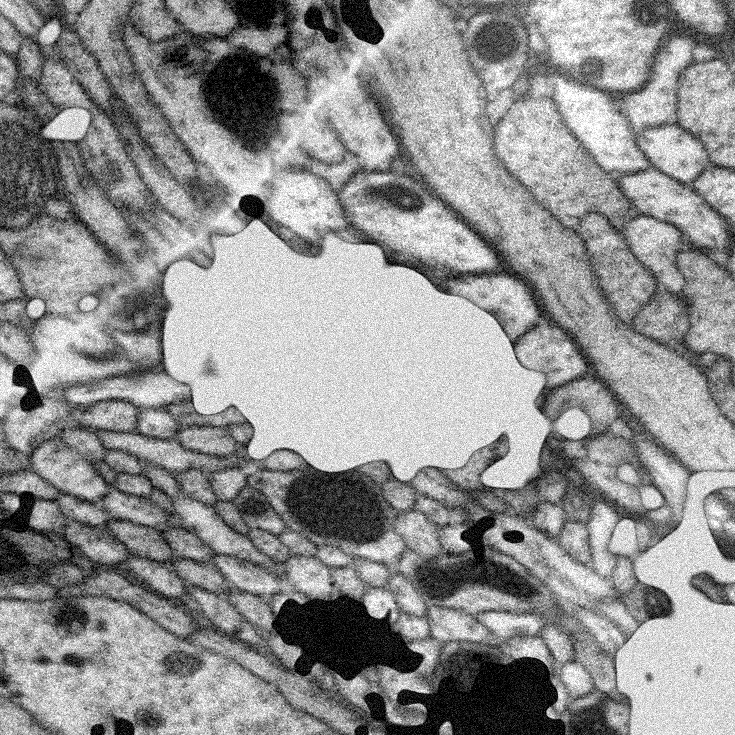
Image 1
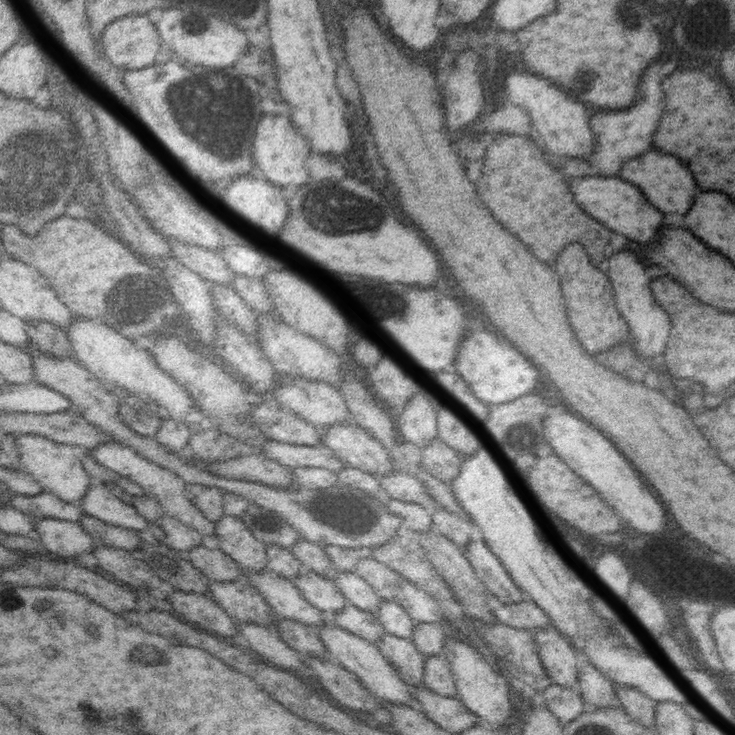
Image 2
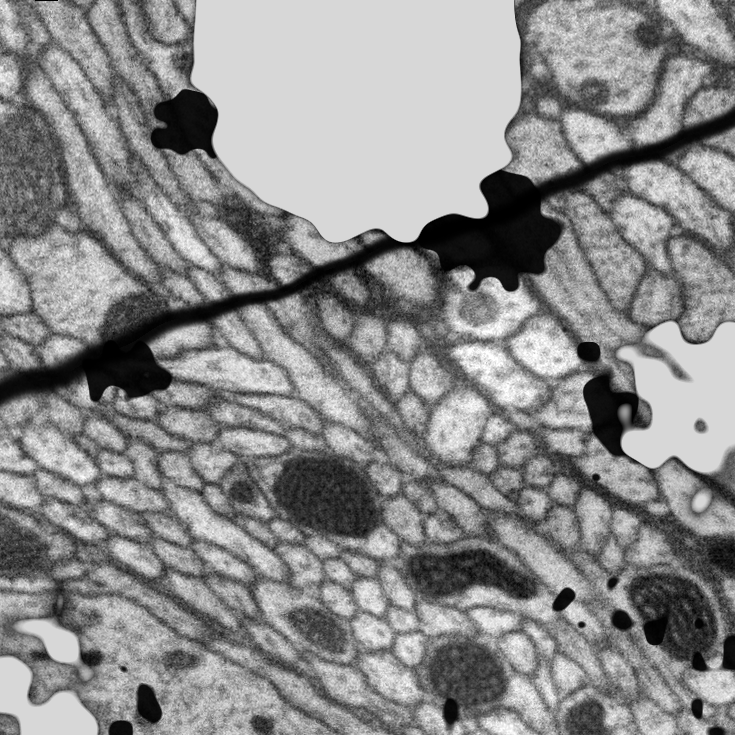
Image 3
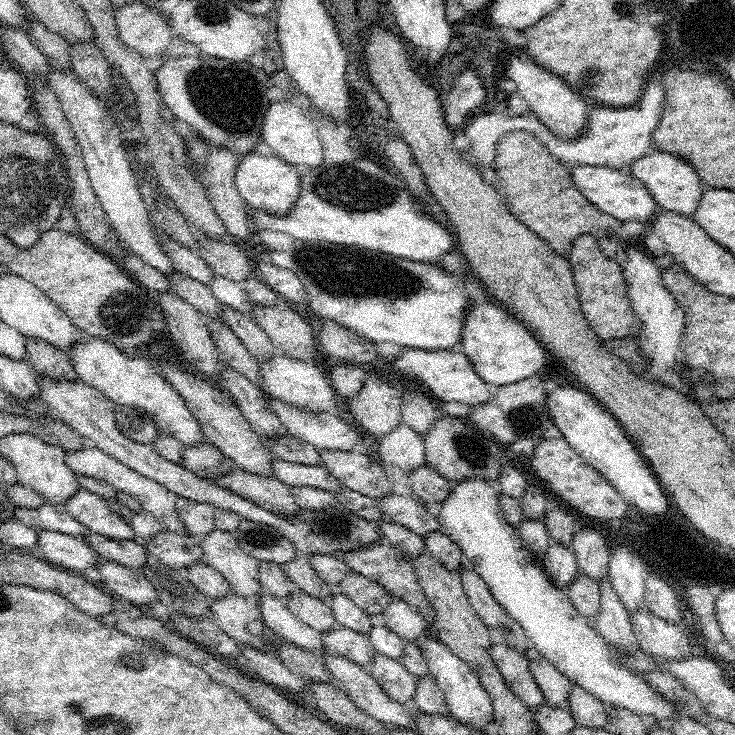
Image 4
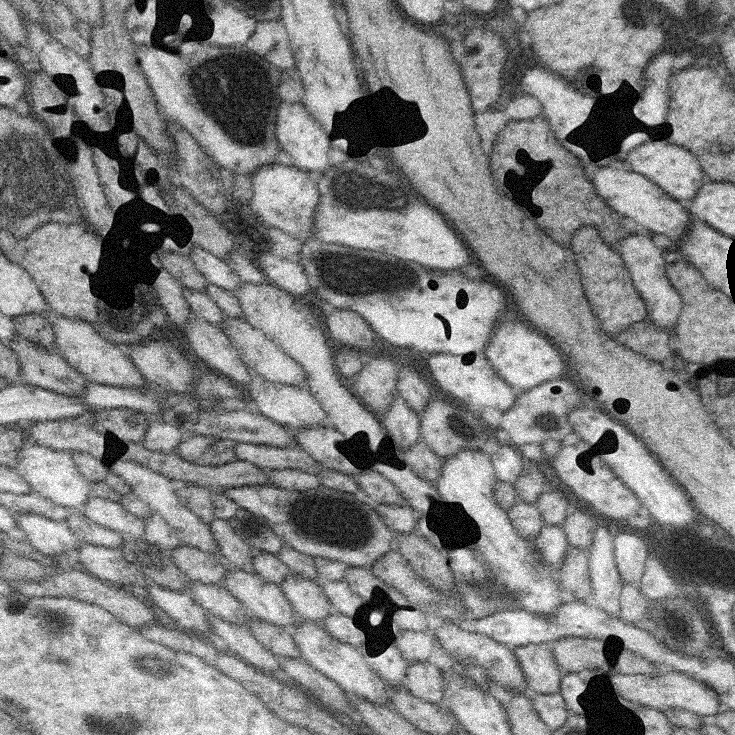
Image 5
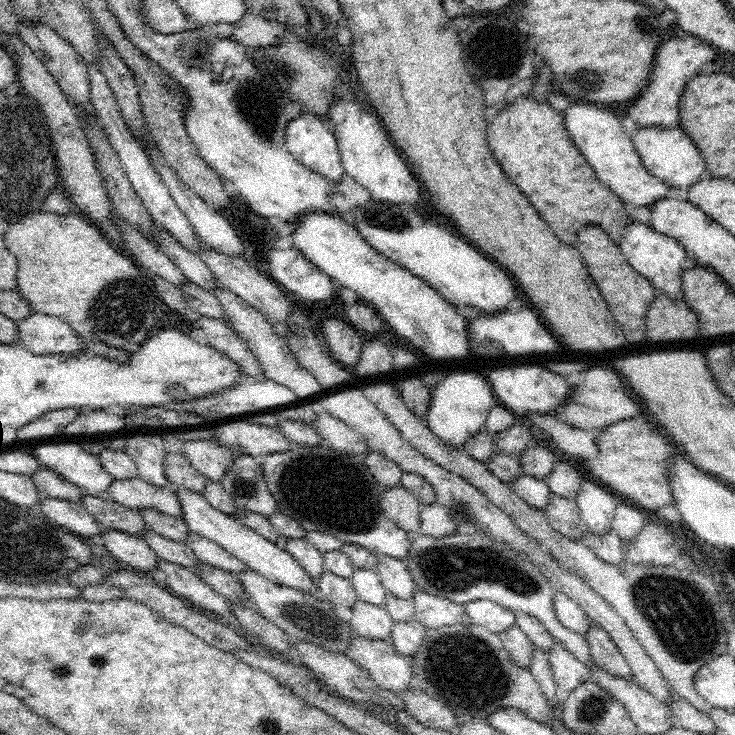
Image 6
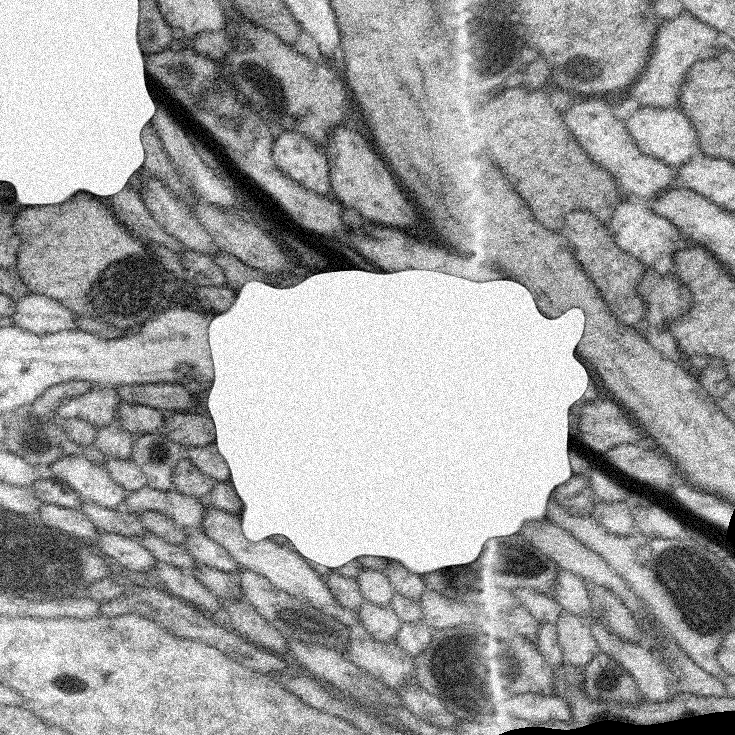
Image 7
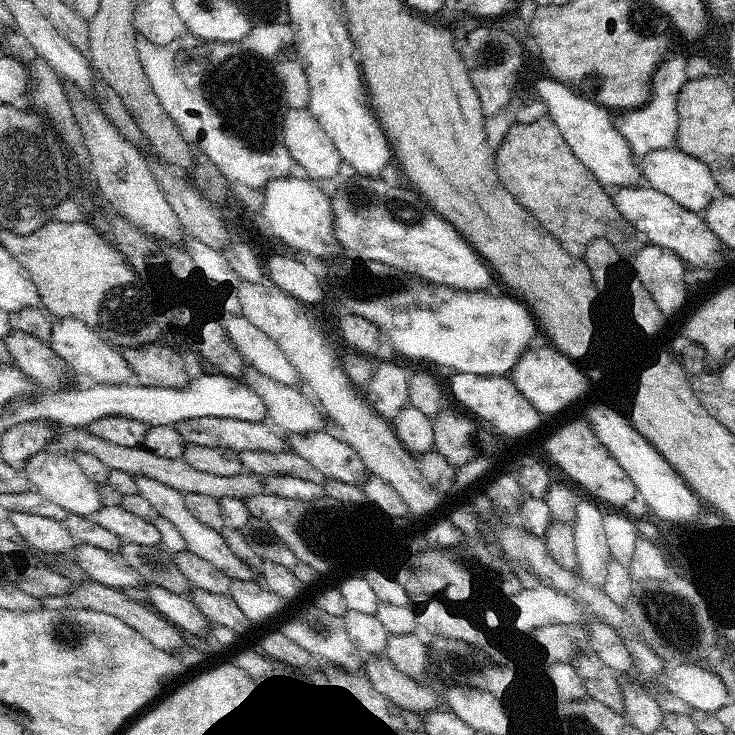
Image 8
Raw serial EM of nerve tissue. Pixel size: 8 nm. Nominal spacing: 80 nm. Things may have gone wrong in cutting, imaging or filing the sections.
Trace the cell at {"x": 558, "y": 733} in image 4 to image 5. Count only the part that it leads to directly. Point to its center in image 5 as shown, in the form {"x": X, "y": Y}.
{"x": 551, "y": 708}

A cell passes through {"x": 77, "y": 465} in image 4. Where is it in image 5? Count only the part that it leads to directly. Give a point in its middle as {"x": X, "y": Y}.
{"x": 160, "y": 492}

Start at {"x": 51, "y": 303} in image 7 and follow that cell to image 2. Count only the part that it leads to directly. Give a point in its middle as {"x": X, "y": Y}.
{"x": 96, "y": 346}

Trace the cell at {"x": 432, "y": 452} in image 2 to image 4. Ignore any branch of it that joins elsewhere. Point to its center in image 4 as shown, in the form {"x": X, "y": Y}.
{"x": 429, "y": 487}

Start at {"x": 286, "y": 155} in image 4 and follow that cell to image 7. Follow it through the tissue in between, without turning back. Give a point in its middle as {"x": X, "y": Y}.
{"x": 296, "y": 157}

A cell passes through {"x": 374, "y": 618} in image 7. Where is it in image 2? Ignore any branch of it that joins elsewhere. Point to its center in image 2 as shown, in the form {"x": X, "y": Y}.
{"x": 401, "y": 653}

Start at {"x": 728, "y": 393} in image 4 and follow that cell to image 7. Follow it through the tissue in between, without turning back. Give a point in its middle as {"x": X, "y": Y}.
{"x": 722, "y": 322}

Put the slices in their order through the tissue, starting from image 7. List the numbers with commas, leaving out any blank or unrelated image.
7, 6, 3, 1, 8, 5, 2, 4

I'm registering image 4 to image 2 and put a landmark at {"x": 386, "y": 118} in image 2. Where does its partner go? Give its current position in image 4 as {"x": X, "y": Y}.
{"x": 400, "y": 104}

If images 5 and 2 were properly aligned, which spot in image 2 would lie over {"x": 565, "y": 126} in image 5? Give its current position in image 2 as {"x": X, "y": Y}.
{"x": 557, "y": 134}

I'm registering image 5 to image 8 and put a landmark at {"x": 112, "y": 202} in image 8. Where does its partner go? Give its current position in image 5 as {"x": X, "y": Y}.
{"x": 108, "y": 197}

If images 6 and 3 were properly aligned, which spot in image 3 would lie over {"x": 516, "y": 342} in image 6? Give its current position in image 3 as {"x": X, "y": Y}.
{"x": 505, "y": 300}

